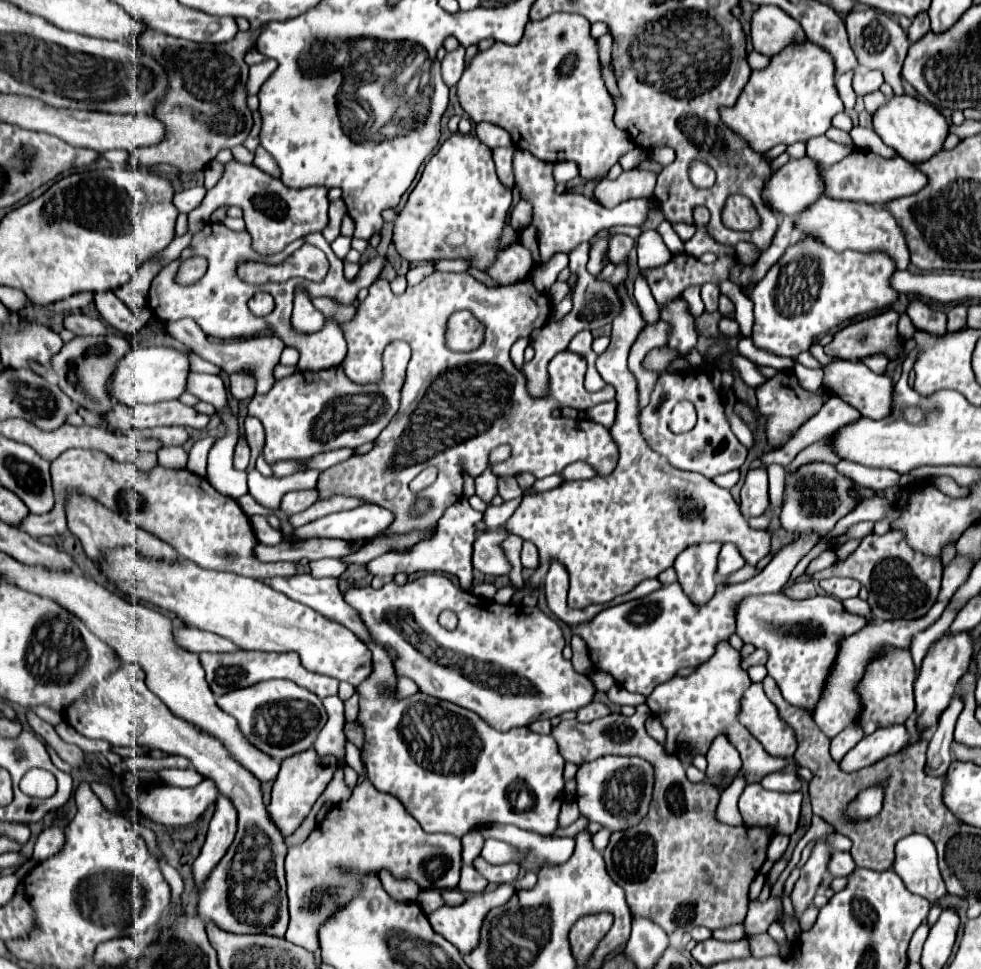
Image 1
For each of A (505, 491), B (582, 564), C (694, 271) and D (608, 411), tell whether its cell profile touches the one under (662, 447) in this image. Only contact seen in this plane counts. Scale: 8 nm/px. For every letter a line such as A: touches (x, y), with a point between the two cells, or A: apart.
A: apart
B: touches (665, 457)
C: apart
D: apart

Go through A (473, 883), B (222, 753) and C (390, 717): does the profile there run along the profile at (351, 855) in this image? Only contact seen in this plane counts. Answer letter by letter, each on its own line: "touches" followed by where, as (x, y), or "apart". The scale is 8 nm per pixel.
A: touches (459, 875)
B: touches (286, 893)
C: touches (410, 812)

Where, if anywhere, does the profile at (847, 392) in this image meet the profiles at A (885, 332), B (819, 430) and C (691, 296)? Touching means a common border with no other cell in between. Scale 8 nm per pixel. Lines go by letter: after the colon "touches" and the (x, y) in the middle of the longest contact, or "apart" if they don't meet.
A: touches (849, 359)
B: touches (847, 402)
C: apart

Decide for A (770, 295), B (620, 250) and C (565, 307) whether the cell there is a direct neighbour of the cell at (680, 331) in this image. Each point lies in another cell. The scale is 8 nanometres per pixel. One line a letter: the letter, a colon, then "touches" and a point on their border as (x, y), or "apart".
A: apart
B: apart
C: apart

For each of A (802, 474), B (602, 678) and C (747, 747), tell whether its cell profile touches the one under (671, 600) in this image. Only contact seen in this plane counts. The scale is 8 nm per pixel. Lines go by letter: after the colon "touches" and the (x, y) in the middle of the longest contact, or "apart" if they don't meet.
A: touches (811, 532)
B: touches (607, 672)
C: touches (712, 654)

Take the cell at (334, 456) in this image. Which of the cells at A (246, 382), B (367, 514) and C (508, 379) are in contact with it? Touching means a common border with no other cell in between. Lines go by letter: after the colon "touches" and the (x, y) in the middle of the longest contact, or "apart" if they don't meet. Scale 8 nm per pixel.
A: apart
B: apart
C: touches (338, 463)

